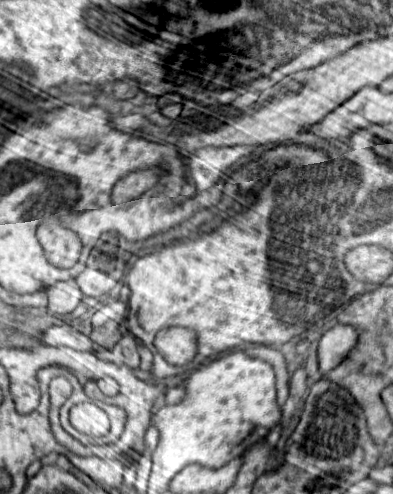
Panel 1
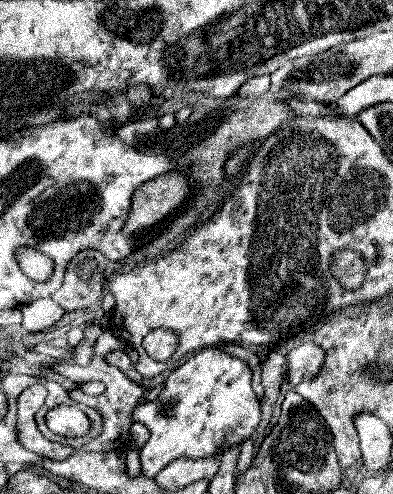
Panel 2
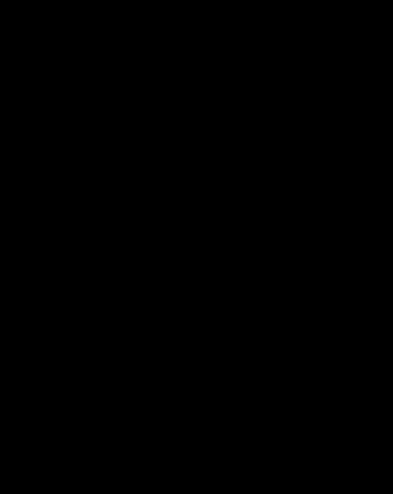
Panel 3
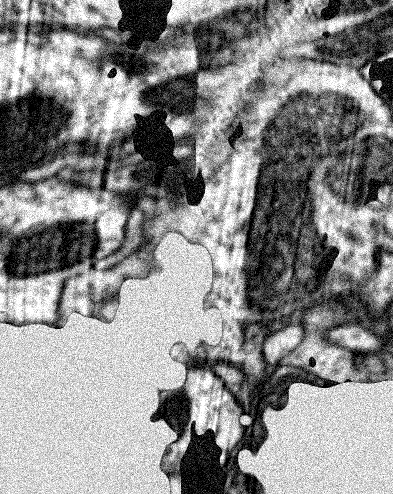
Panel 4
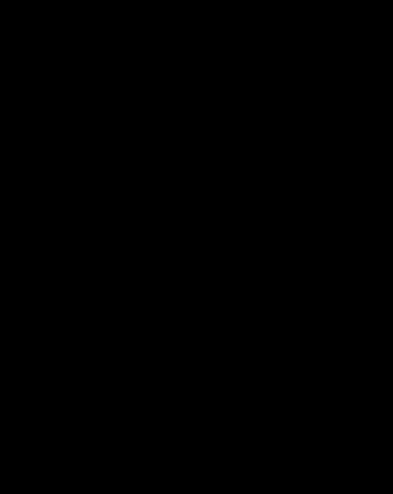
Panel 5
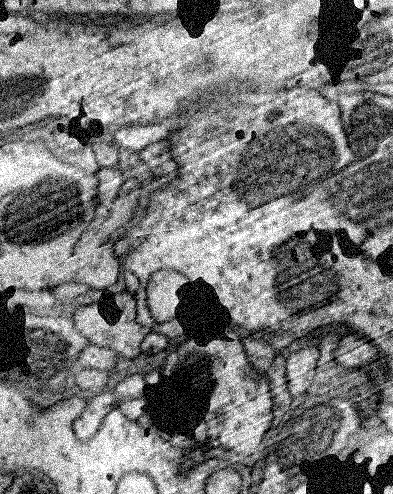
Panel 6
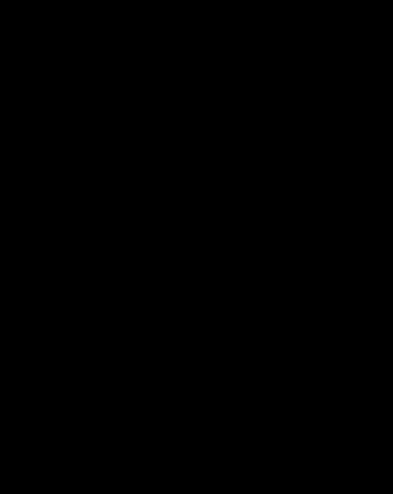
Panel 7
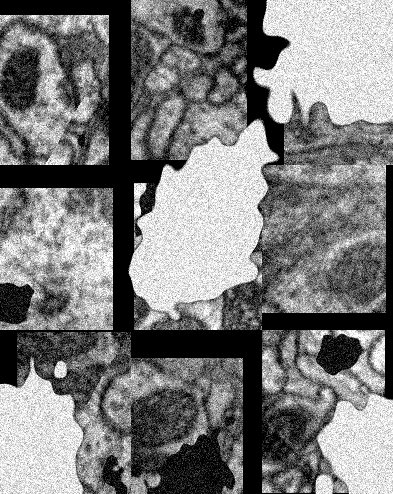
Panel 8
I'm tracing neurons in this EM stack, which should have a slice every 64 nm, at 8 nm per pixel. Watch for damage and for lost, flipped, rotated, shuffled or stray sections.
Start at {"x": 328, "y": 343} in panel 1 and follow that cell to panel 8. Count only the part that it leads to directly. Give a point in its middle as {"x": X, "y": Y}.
{"x": 271, "y": 375}

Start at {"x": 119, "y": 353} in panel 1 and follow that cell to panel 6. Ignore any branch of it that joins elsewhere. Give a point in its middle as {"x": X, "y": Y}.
{"x": 155, "y": 343}

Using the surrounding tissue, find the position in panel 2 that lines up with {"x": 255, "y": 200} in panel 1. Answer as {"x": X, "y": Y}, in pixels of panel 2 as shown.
{"x": 244, "y": 196}

